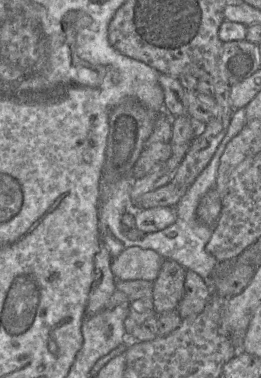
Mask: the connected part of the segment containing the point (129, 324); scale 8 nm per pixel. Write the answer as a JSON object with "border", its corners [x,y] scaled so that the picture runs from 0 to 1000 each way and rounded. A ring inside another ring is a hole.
{"border":[[[444,741],[441,759],[490,788],[494,828],[475,862],[483,881],[506,886],[529,860],[602,833],[586,802],[590,751],[563,741]]]}

